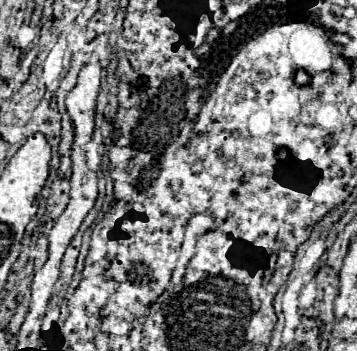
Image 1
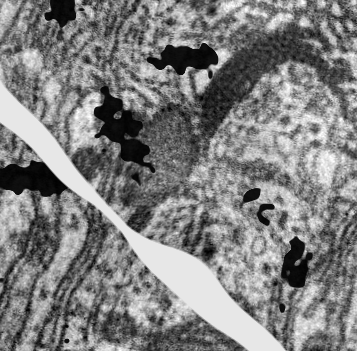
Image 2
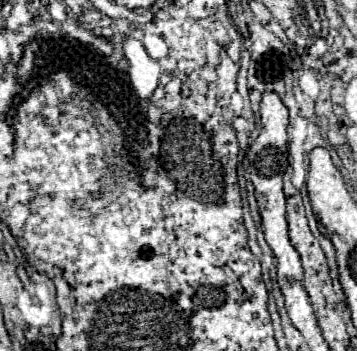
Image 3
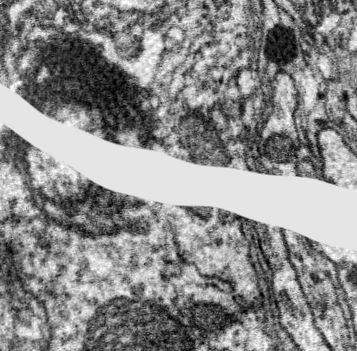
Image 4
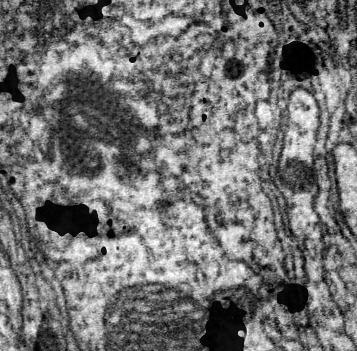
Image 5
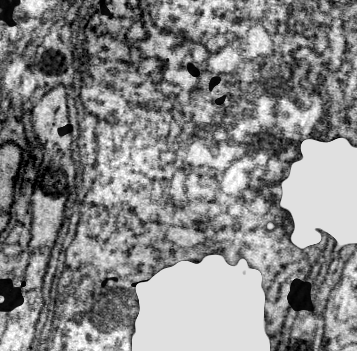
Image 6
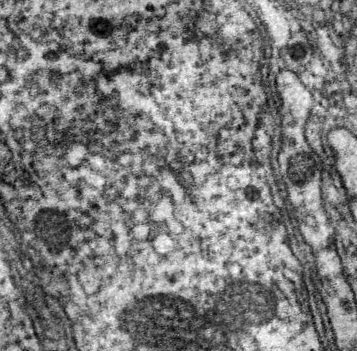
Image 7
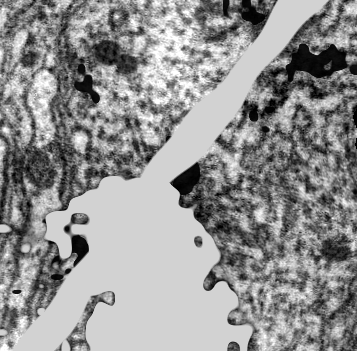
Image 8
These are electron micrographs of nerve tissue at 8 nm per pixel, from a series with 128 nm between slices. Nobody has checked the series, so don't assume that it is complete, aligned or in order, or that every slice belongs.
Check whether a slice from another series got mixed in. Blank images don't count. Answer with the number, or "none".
none

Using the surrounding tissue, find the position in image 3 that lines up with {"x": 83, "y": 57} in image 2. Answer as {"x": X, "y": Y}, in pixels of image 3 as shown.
{"x": 265, "y": 50}

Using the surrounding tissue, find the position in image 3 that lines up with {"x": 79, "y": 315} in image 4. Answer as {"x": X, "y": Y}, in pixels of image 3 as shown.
{"x": 85, "y": 298}

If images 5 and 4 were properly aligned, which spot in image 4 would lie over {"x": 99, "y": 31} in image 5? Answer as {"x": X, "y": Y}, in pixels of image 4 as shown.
{"x": 80, "y": 20}

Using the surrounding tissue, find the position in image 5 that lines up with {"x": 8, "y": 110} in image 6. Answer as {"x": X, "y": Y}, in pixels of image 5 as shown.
{"x": 351, "y": 110}

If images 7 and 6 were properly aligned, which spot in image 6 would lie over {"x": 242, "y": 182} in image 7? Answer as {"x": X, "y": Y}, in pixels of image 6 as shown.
{"x": 107, "y": 191}

